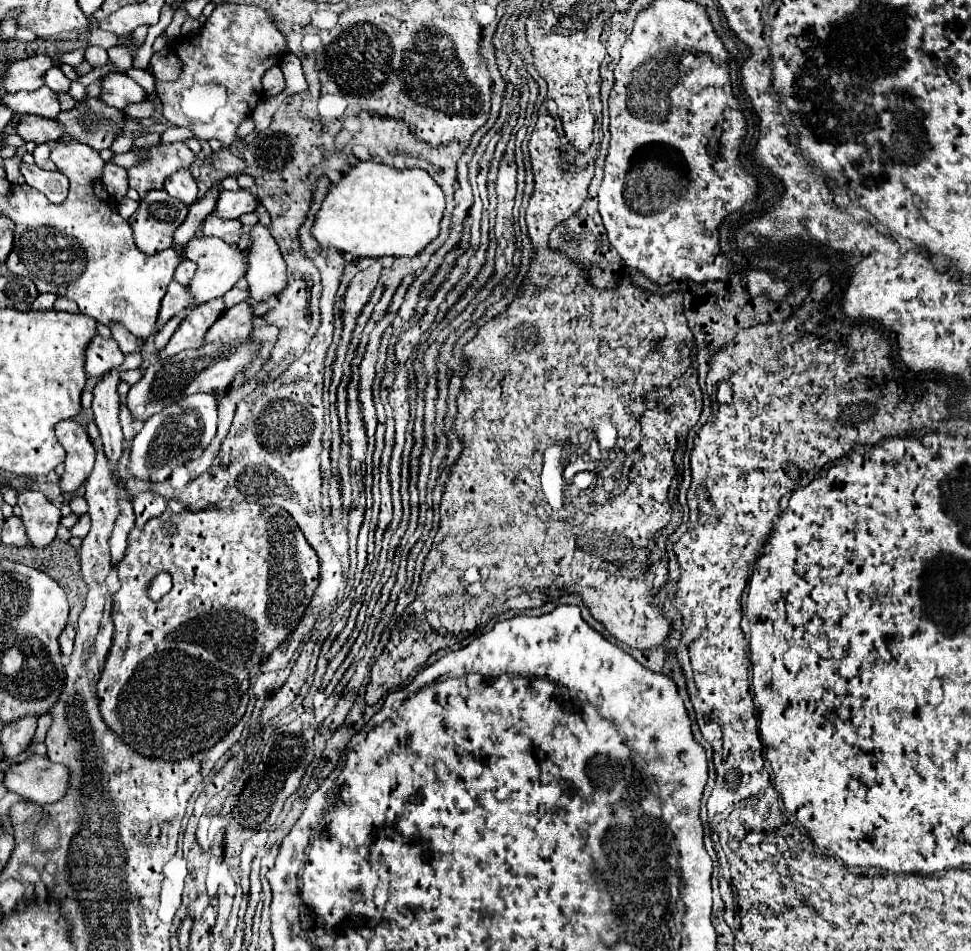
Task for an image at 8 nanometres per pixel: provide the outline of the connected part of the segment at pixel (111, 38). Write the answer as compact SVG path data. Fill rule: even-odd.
M94 21L94 23L92 23L92 29L90 29L88 37L86 37L86 43L88 43L89 46L98 45L104 47L104 49L110 49L110 47L114 47L114 45L120 43L120 37L118 37L116 33L112 33L112 31L100 29L98 23Z

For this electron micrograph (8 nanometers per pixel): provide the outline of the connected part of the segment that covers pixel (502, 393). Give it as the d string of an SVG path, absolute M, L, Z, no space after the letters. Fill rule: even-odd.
M540 203L540 205L534 205L534 207L532 207L532 205L530 205L530 207L528 207L528 211L526 211L526 225L528 225L528 235L530 235L530 241L532 241L532 245L534 245L534 249L536 249L536 253L538 253L538 255L532 255L532 259L530 259L530 269L528 269L528 277L526 277L526 281L524 281L524 285L522 285L522 289L518 289L518 293L516 293L516 297L514 297L514 299L512 299L512 303L510 303L510 305L508 305L508 309L506 309L506 311L504 311L504 313L498 313L498 315L496 315L496 317L494 317L494 319L490 319L490 321L488 321L488 323L486 323L486 325L482 325L482 327L480 327L480 329L478 329L478 333L476 333L476 337L474 337L474 339L472 339L472 341L470 341L470 343L466 343L466 345L464 345L464 349L462 349L462 351L464 351L464 357L466 357L466 363L464 363L464 365L462 365L462 369L460 369L460 375L462 375L462 391L460 391L460 395L458 395L458 397L456 397L456 403L458 403L458 413L456 413L456 419L454 419L454 427L452 427L452 431L454 431L454 433L456 433L456 435L458 435L458 437L460 437L460 441L462 441L462 453L460 453L460 455L458 455L458 459L456 459L456 461L454 461L454 465L452 465L452 467L450 467L450 475L448 475L448 481L446 481L446 489L444 489L444 493L442 493L442 501L440 501L440 525L438 525L438 531L436 531L436 537L434 537L434 543L432 543L432 549L430 549L430 553L428 553L428 557L426 557L426 561L424 561L424 567L422 567L422 573L420 573L420 585L418 585L418 593L416 593L416 599L414 599L414 601L412 601L412 603L410 603L410 605L408 605L408 607L406 607L406 609L404 609L404 613L402 613L402 615L400 615L400 619L398 619L398 625L396 625L396 627L394 627L394 629L392 629L392 631L390 631L390 641L388 641L388 643L386 643L386 647L384 647L384 651L382 651L382 655L380 655L380 657L378 657L378 659L376 659L376 661L374 661L374 665L372 665L372 669L370 669L370 683L368 683L368 685L366 685L366 697L364 697L364 701L366 701L366 705L374 705L374 703L378 703L378 701L380 701L380 699L382 699L382 697L386 697L386 695L388 695L388 693L390 693L390 691L394 691L394 689L398 689L398 687L400 687L400 685L402 685L402 681L404 681L404 679L408 679L408 675L410 675L410 673L412 673L412 671L414 671L414 669L418 669L418 667L420 667L420 665L422 665L422 663L426 663L426 659L428 659L428 657L430 657L430 655L432 655L432 653L436 653L436 651L438 651L438 649L444 649L444 647L448 647L448 633L450 633L450 647L452 647L452 645L454 645L454 643L458 643L458 641L460 641L460 639L464 639L464 637L468 637L468 633L474 633L474 631L476 631L476 629L478 629L478 627L484 627L484 623L488 623L488 619L490 619L490 617L498 617L498 615L502 615L502 613L506 613L506 611L510 611L510 609L532 609L532 589L536 589L536 587L538 587L538 589L554 589L554 587L556 587L556 589L564 589L564 591L568 591L568 593L570 593L570 589L572 589L572 593L580 593L580 595L582 595L582 597L590 597L590 601L594 601L594 597L598 597L598 605L586 605L586 607L588 607L588 609L590 609L590 611L592 611L592 615L596 615L596 613L598 613L598 619L596 619L596 621L598 621L598 623L600 623L600 625L602 625L602 627L606 627L606 629L608 629L608 631L610 631L610 633L612 633L612 635L614 635L614 637L616 637L616 639L618 639L618 641L620 641L620 643L624 643L624 645L628 645L628 647L632 647L632 649L642 649L642 651L646 651L646 649L658 649L658 647L660 647L660 645L662 645L662 643L664 643L664 641L666 641L666 639L668 639L668 635L670 635L670 627L672 627L672 623L670 623L670 621L668 621L668 619L666 619L666 617L664 617L664 613L662 613L662 611L660 611L660 607L658 607L658 603L656 603L656 595L658 595L658 589L660 589L660 587L662 587L662 585L664 585L664 583L666 583L666 581L668 581L668 569L666 569L666 567L664 567L664 563L662 563L662 555L664 555L664 551L660 551L660 545L658 545L658 537L660 537L660 531L662 531L662 529L664 529L664 527L666 527L666 525L668 525L668 521L670 521L670 519L671 519L671 517L672 517L672 513L671 513L671 512L672 512L672 511L671 511L671 506L670 506L670 503L669 503L669 501L668 501L668 496L667 496L667 492L666 492L666 491L665 491L665 489L663 489L663 488L662 488L662 495L660 495L660 497L658 497L658 499L656 499L656 497L654 497L654 499L650 499L650 497L646 497L646 499L642 499L642 497L640 497L640 495L642 495L642 493L636 493L636 489L630 489L630 479L628 479L628 475L630 475L630 469L652 469L652 443L662 443L662 445L666 445L666 447L670 447L670 445L674 445L674 443L676 443L676 447L678 447L678 437L687 437L687 435L688 435L688 432L689 432L689 430L690 430L690 429L691 429L691 428L692 428L692 427L693 427L693 426L695 426L695 425L696 425L696 424L697 424L697 423L698 423L698 421L699 421L699 418L700 418L700 415L701 415L701 413L702 413L702 408L703 408L703 398L702 398L702 392L701 392L701 389L700 389L700 386L699 386L699 383L698 383L698 373L697 373L697 363L696 363L696 349L695 349L695 344L694 344L694 339L692 339L692 331L690 331L690 329L688 329L688 325L686 325L686 319L684 319L684 313L682 313L682 293L680 293L680 291L672 291L672 293L668 293L668 295L658 295L658 293L650 293L650 291L646 291L646 289L640 289L640 287L638 287L638 285L634 285L634 283L632 283L632 281L630 281L630 279L628 279L628 277L622 277L622 279L620 279L620 283L618 283L618 285L616 285L616 287L614 287L614 289L596 289L596 287L594 287L594 285L590 285L590 281L588 281L588 271L584 271L584 267L580 267L580 263L576 263L576 261L572 261L572 259L570 259L570 257L568 257L568 255L566 255L566 253L560 253L560 251L552 251L552 249L548 249L548 235L550 235L550 233L552 233L552 229L554 229L554 227L556 227L556 225L558 225L558 223L560 223L560 217L564 217L564 221L568 221L568 219L570 219L570 217L572 217L572 215L576 215L576 211L578 211L578 209L580 209L580 207L582 207L582 203L578 203L578 205L566 205L566 207L564 207L564 213L562 213L562 215L560 215L560 209L558 209L558 207L556 207L556 215L554 215L554 205L550 205L550 207L548 207L548 205L546 205L546 203ZM600 419L608 419L608 421L610 421L610 423L612 423L612 427L614 427L614 429L616 429L616 435L618 435L618 437L616 437L616 446L615 446L615 447L614 447L614 448L612 448L612 449L610 449L610 451L602 451L602 452L603 452L603 456L602 456L602 458L601 458L601 460L599 460L599 461L589 461L589 462L588 462L588 463L586 463L586 462L585 462L585 463L584 463L584 461L581 461L581 460L578 460L578 455L576 455L576 453L573 453L573 452L567 452L567 453L568 453L568 454L569 454L569 455L568 455L568 456L567 456L567 458L564 458L564 453L563 453L563 454L562 454L562 459L564 459L564 462L565 462L565 463L564 463L564 469L562 469L562 477L564 477L564 489L562 489L562 495L564 495L564 505L562 505L562 507L560 507L560 509L558 509L558 511L554 511L554 507L550 507L550 505L548 505L548 501L546 501L546 497L544 497L544 493L542 493L542 467L544 467L544 449L548 449L548 447L550 447L550 445L556 445L556 443L558 443L558 433L568 433L568 431L569 431L569 432L570 432L570 437L597 437L597 440L598 440L598 444L599 444L599 447L600 447L600 439L598 439L598 435L596 435L596 427L594 427L594 423L596 423L596 421L600 421ZM631 441L636 441L636 443L638 443L638 446L637 446L637 448L636 448L636 450L634 450L634 451L633 451L633 452L631 452L631 451L630 451L630 452L629 452L629 450L630 450L630 449L631 449L631 443L629 443L629 442L631 442ZM624 446L625 446L625 448L624 448L624 450L627 450L627 452L628 452L628 455L629 455L629 456L631 456L631 455L632 455L632 456L633 456L633 454L632 454L632 453L634 453L634 460L633 460L633 463L632 463L632 465L631 465L631 466L628 466L628 467L626 467L626 466L627 466L627 465L626 465L626 461L625 461L625 462L624 462L624 464L623 464L623 463L622 463L622 462L623 462L623 460L624 460L624 459L623 459L623 457L625 457L625 456L626 456L626 455L624 455L624 456L622 456L622 453L620 453L620 454L619 454L619 453L616 453L616 452L618 452L618 450L619 450L619 449L621 449L621 447L624 447ZM576 472L580 472L580 473L584 473L584 475L590 475L590 479L592 479L592 485L590 485L590 487L588 487L588 489L580 489L580 487L578 487L578 483L576 483L576 475L578 475L578 473L576 473Z

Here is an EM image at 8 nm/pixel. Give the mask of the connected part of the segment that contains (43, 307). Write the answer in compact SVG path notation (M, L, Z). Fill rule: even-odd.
M40 293L36 297L36 301L32 303L32 309L40 309L40 311L50 311L52 305L56 301L56 295L54 293Z

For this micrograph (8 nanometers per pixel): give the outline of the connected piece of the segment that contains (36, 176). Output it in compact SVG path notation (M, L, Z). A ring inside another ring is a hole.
M20 165L26 183L48 197L52 203L64 201L68 193L68 179L60 171L44 171L38 165Z

